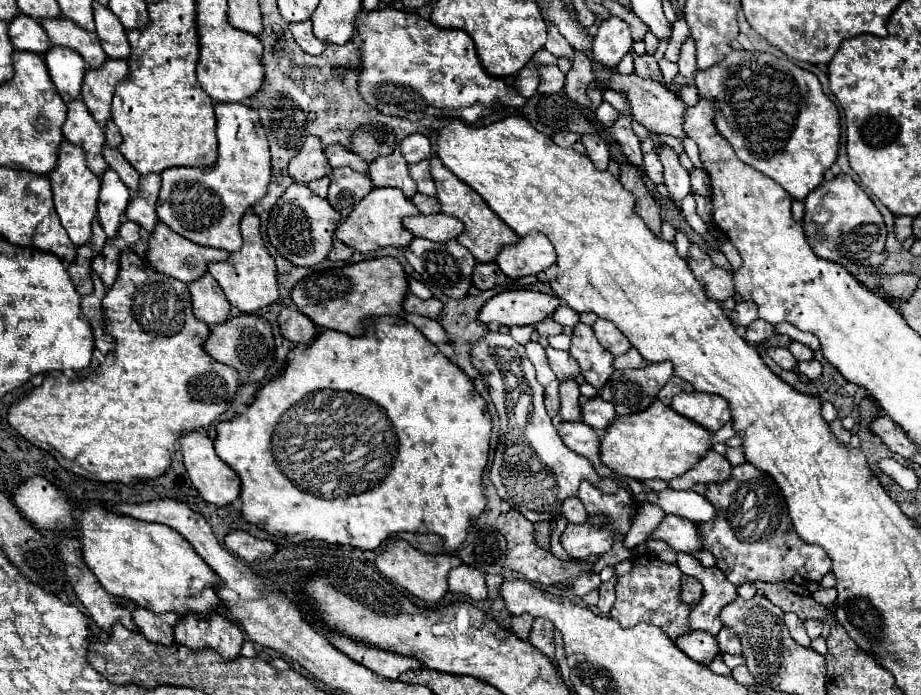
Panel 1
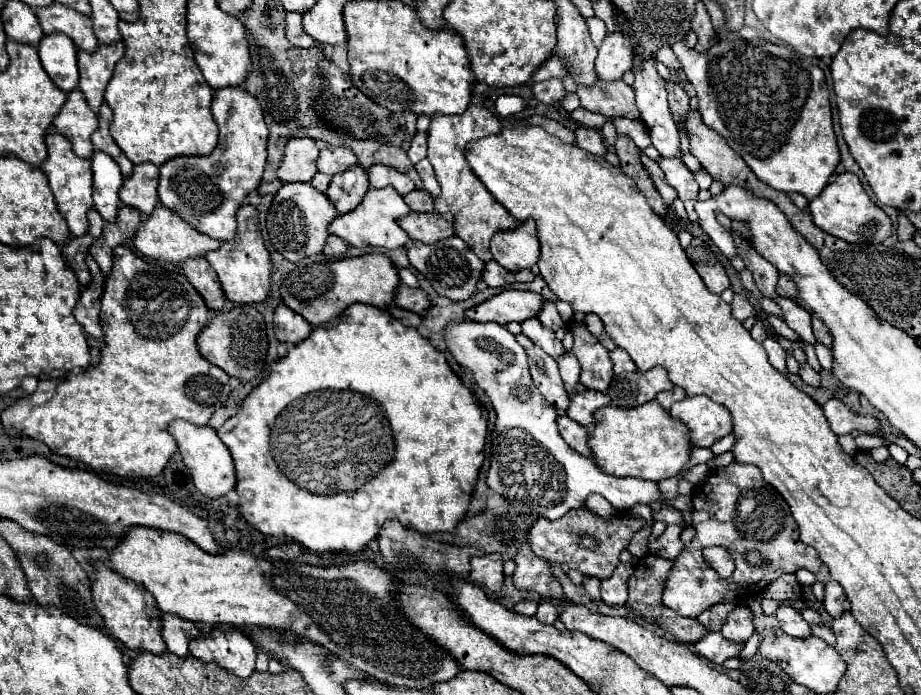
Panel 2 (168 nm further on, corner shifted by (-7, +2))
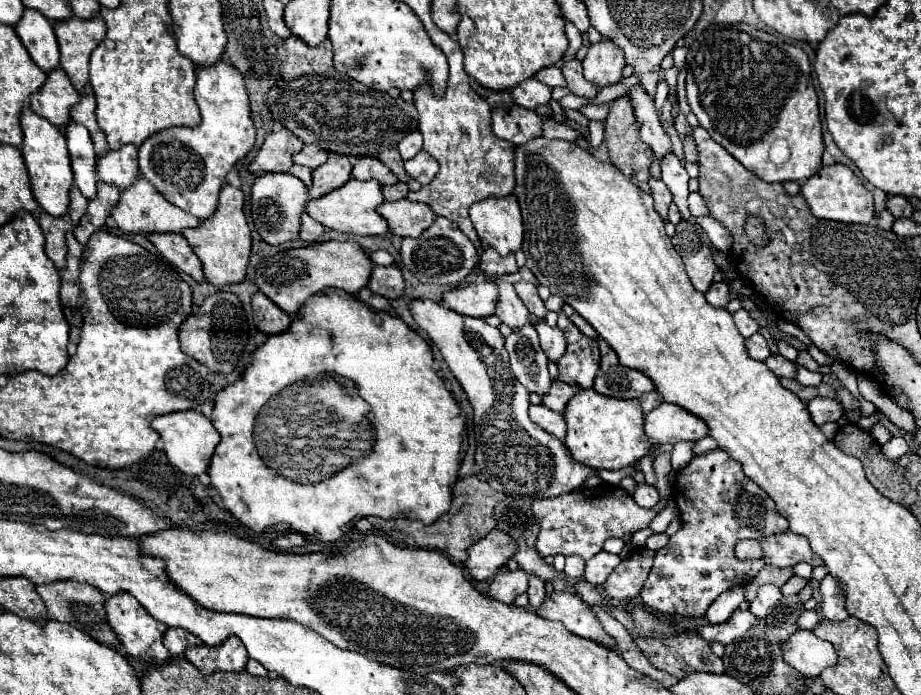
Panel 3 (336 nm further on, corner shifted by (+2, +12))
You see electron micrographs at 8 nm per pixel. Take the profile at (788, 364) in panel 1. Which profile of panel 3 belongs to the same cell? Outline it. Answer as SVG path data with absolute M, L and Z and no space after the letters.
M759 332L753 334L751 338L745 338L745 348L747 348L747 354L755 360L765 360L771 354L767 348L767 340Z

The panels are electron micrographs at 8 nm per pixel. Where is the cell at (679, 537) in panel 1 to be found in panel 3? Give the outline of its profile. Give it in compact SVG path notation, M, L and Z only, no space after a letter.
M637 484L635 492L633 492L633 500L641 506L641 508L653 508L659 502L659 492L657 488L649 486L649 484Z

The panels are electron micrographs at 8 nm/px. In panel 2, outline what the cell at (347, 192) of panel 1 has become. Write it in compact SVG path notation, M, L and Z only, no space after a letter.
M352 166L336 176L332 176L332 182L328 186L328 198L336 206L340 214L346 214L354 210L364 194L370 190L368 186L368 172L362 166Z

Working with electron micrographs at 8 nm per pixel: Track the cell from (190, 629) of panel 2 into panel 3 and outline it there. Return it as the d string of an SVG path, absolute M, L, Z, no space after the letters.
M169 628L167 634L165 634L165 638L163 638L163 642L165 642L165 648L167 648L175 658L181 658L187 648L191 648L191 646L201 646L201 644L203 644L197 636L185 632L183 628Z

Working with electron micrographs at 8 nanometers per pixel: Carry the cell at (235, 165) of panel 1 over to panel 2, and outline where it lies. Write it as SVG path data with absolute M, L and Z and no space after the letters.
M242 88L216 90L212 116L220 126L218 146L210 156L178 156L160 166L158 198L198 232L224 242L236 236L236 210L244 198L260 186L268 158L268 128L260 104Z

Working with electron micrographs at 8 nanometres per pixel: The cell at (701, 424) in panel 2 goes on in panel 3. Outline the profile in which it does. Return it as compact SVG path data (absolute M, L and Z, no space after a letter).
M659 404L645 416L645 436L653 448L677 442L695 442L707 436L707 424L675 404Z

